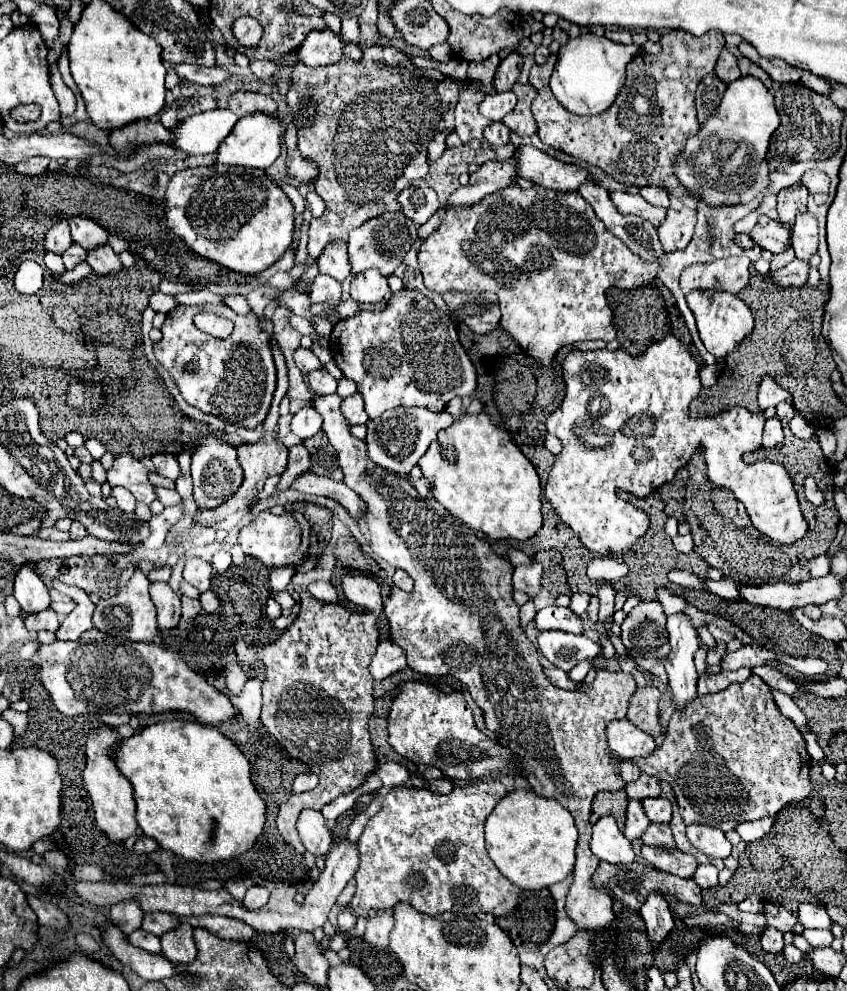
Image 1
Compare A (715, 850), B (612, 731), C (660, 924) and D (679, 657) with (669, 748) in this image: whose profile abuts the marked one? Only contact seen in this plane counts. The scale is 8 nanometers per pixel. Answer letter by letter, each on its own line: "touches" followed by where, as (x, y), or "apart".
A: touches (707, 825)
B: touches (646, 756)
C: apart
D: touches (687, 705)

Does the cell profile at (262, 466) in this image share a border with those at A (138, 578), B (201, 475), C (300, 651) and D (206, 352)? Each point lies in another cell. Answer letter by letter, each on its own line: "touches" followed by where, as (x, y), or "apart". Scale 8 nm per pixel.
A: apart
B: touches (238, 486)
C: apart
D: touches (275, 379)

